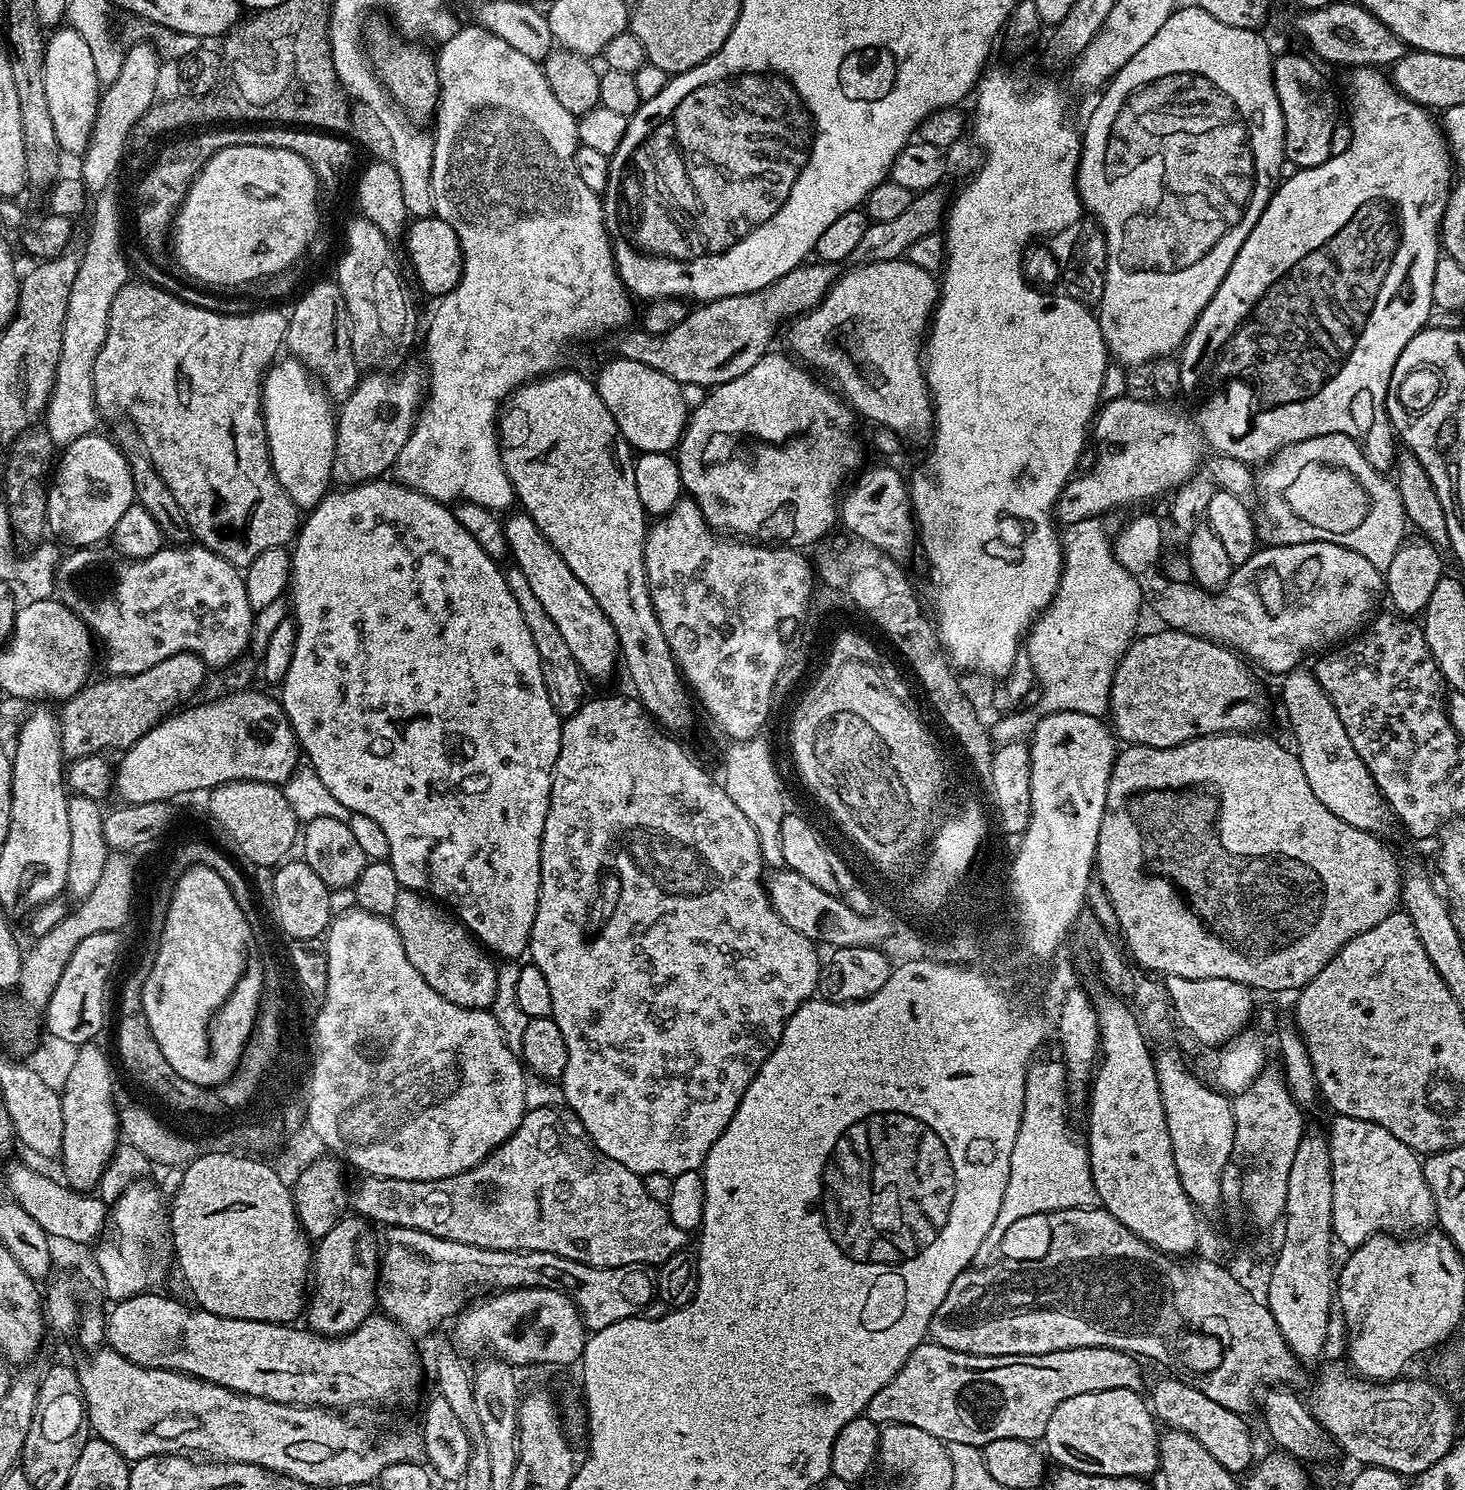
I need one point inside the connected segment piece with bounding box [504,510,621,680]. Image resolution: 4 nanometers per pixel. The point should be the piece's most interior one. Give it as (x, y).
(593, 643)

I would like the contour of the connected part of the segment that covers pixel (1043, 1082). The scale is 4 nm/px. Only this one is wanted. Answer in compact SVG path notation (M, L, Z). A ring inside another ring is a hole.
M1033 1063L1026 1078L1026 1094L1024 1095L1024 1113L1018 1126L1018 1138L1014 1142L1014 1154L1010 1154L1010 1182L1006 1182L1006 1194L1002 1194L1002 1210L998 1210L998 1218L994 1218L994 1226L990 1226L990 1234L986 1234L986 1242L978 1246L974 1264L976 1268L985 1268L997 1259L996 1251L1004 1240L1004 1235L1015 1229L1018 1218L1030 1218L1043 1212L1061 1212L1071 1208L1090 1208L1097 1203L1096 1187L1092 1171L1088 1165L1088 1150L1072 1137L1068 1129L1068 1112L1064 1107L1068 1104L1068 1069L1063 1063Z

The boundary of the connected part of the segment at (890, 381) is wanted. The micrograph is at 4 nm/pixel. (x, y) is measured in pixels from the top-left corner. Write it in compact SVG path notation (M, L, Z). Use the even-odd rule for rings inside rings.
M907 258L857 264L849 269L845 276L844 273L837 275L832 289L817 308L795 317L787 325L791 355L809 369L825 372L831 387L843 397L853 413L860 415L861 412L866 419L873 420L873 425L888 428L900 438L927 433L933 427L934 413L928 384L924 380L924 365L918 361L940 298L937 277L922 270L922 266L914 266Z

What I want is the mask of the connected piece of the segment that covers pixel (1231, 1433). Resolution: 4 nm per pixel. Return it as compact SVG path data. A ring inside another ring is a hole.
M1164 1374L1161 1380L1152 1384L1152 1396L1150 1395L1150 1407L1159 1423L1177 1432L1190 1434L1190 1438L1196 1438L1206 1446L1214 1459L1226 1466L1226 1470L1233 1474L1247 1473L1253 1467L1252 1460L1252 1432L1248 1429L1245 1417L1234 1410L1226 1410L1226 1406L1218 1406L1218 1402L1206 1398L1198 1390L1191 1388L1189 1384L1183 1384L1171 1374Z

